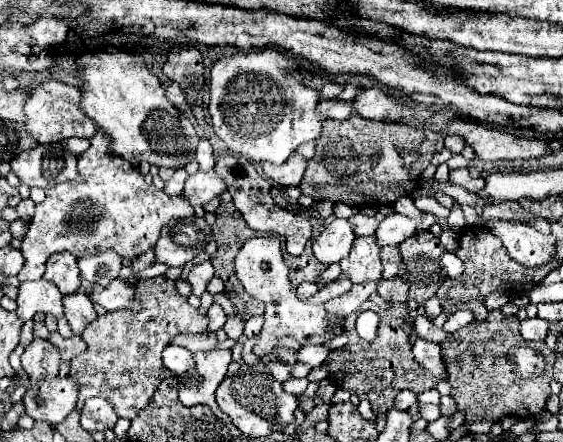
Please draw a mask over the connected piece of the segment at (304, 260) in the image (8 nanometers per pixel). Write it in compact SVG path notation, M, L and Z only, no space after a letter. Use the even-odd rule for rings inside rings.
M307 245L299 257L291 257L286 250L282 251L287 267L289 267L289 281L293 283L293 287L297 287L297 283L303 283L303 281L315 283L319 275L325 271L325 265L315 259L311 245Z

